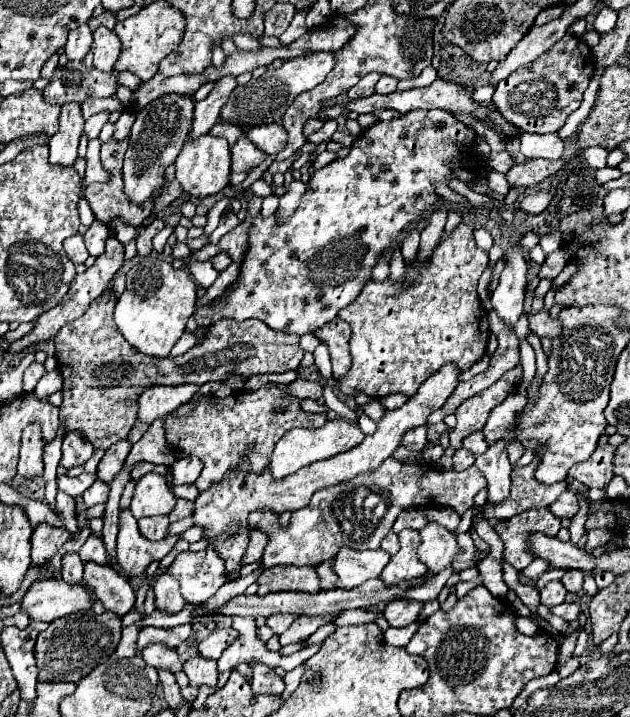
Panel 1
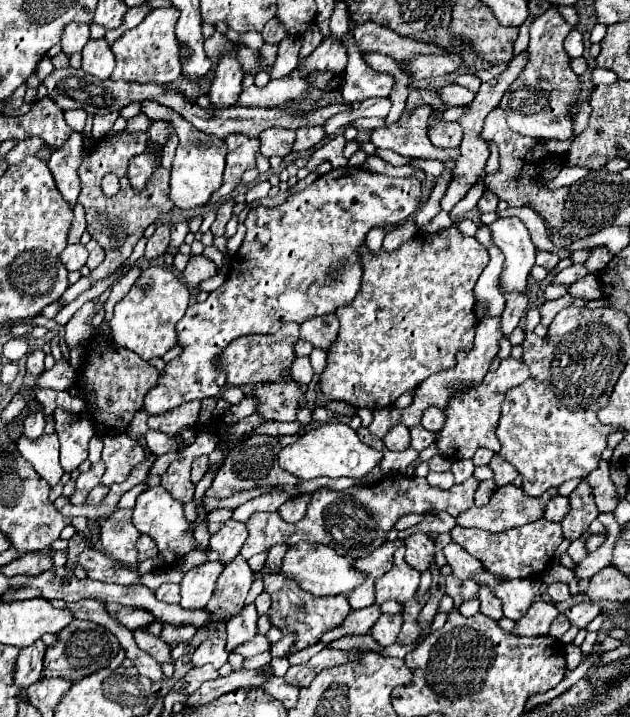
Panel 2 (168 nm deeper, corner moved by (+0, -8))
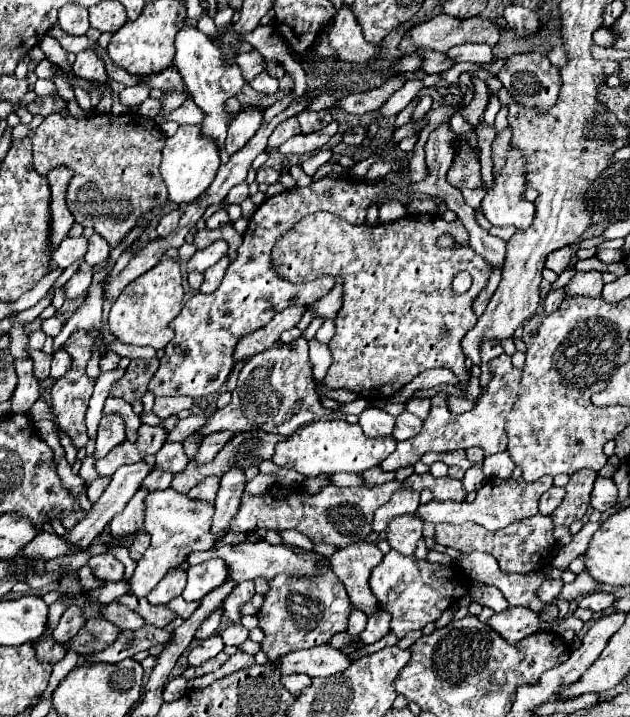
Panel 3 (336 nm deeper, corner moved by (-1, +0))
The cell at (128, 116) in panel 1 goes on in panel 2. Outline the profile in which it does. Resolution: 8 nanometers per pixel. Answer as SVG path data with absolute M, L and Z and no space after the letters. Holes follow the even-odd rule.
M140 113L140 115L136 115L136 117L132 117L132 119L126 121L126 131L128 131L128 133L146 131L148 125L150 125L150 119L148 119L144 113Z

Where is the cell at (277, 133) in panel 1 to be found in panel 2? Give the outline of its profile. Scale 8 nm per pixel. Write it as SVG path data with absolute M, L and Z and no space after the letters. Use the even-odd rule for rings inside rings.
M264 129L264 133L260 133L260 153L264 157L284 157L292 151L292 143L296 139L296 133L292 129Z

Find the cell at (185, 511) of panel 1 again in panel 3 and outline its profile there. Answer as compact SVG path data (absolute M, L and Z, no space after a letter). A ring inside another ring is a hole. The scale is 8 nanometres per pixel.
M205 479L205 481L201 481L201 485L193 487L187 493L187 497L189 499L197 499L197 501L213 503L215 501L215 495L217 495L217 489L219 489L219 481L217 479Z

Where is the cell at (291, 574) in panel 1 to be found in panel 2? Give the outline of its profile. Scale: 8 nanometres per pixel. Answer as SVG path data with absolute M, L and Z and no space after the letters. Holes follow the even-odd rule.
M270 575L270 577L264 577L264 591L272 597L272 607L270 611L266 613L270 623L274 627L278 627L282 631L282 635L296 635L292 647L288 649L286 655L292 655L296 651L302 651L314 643L320 641L320 637L338 627L350 613L350 605L346 601L344 595L330 595L330 597L314 597L312 593L304 593L294 581L288 581L286 577L280 577L280 575ZM298 617L302 617L302 625L296 625L298 623Z

